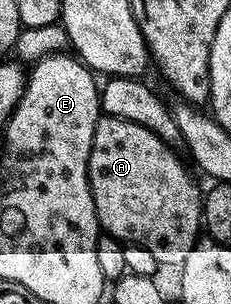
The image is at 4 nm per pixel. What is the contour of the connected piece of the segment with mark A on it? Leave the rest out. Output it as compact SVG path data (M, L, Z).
M102 115L88 159L88 179L101 232L119 243L148 247L162 267L181 267L188 251L198 244L203 228L203 190L190 178L187 162L174 152L148 127Z

